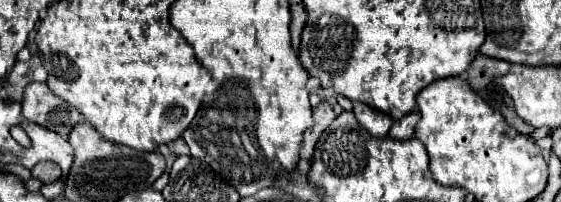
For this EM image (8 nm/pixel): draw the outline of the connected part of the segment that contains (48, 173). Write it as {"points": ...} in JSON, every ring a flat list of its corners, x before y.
{"points":[[44,161,44,163,38,163,32,167,32,177,40,179,42,183,54,183,60,179,60,175,62,175,62,171,52,161]]}

